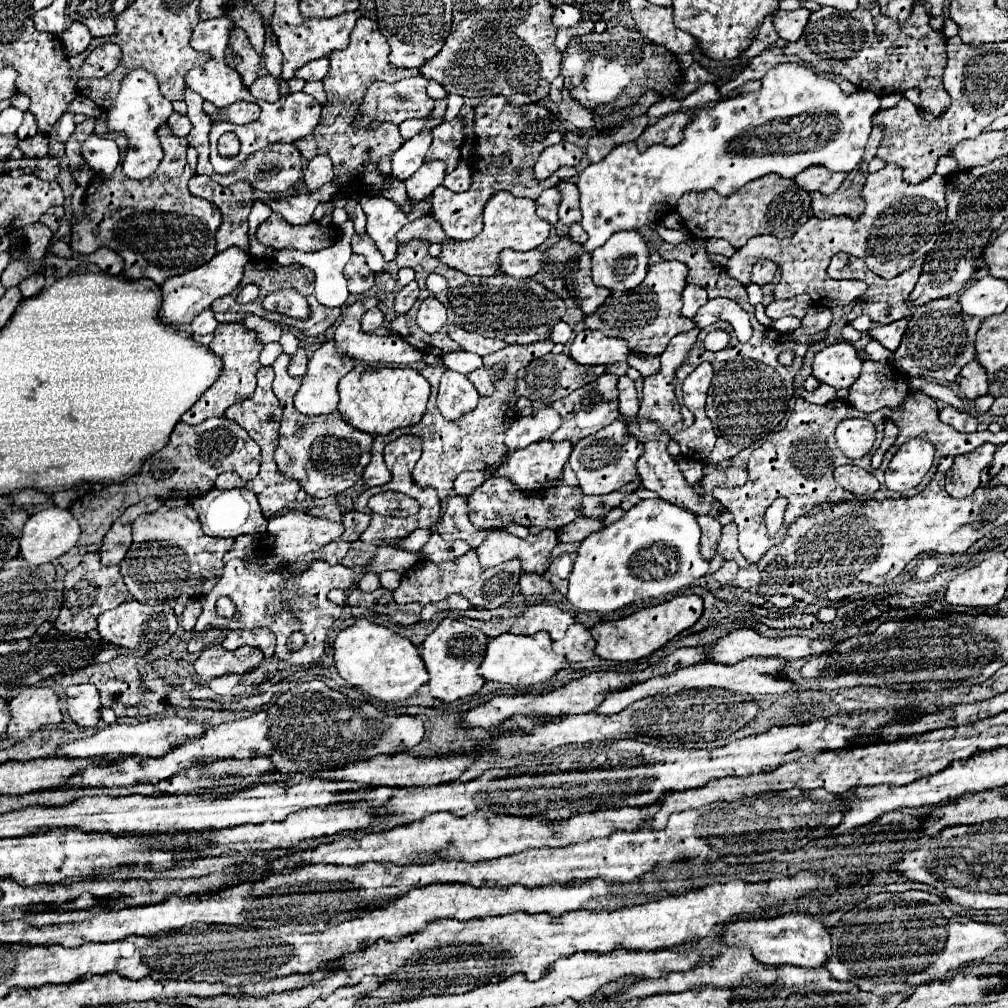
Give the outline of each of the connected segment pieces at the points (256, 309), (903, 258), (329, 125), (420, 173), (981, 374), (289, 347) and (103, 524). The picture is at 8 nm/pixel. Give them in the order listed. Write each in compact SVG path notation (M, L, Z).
M237 288L235 292L231 292L231 294L215 300L215 304L211 304L211 310L213 310L217 322L241 322L247 312L253 312L253 314L263 316L263 318L269 314L265 308L261 308L257 304L257 300L251 302L251 304L237 304L239 290L241 288Z
M887 164L883 170L869 174L867 182L861 190L861 196L865 198L865 212L859 218L847 218L847 216L835 216L835 218L825 218L819 220L815 216L811 216L791 238L777 238L777 236L755 236L751 238L743 248L739 248L733 258L729 258L727 262L727 274L735 280L739 280L743 286L751 283L750 273L751 266L761 260L761 258L771 258L775 264L779 264L783 278L781 284L777 284L777 298L793 298L797 294L809 294L813 302L823 304L827 308L831 306L847 306L853 300L857 300L863 292L865 292L865 282L859 280L833 280L827 276L827 266L829 260L835 252L849 252L853 256L859 256L867 262L869 270L875 272L877 276L883 278L893 278L897 274L901 274L903 270L911 268L911 264L925 256L933 246L937 236L941 234L941 226L945 224L945 178L943 176L929 176L927 180L919 182L919 184L907 184L901 176L901 168L897 164Z
M359 18L353 32L351 32L351 42L347 49L335 50L329 56L329 72L323 78L325 84L325 92L327 92L327 104L321 110L321 120L319 126L315 128L315 132L311 132L309 136L305 136L303 140L297 140L295 146L299 148L303 158L315 158L319 154L327 154L333 160L333 168L335 168L335 182L343 176L343 174L351 174L353 178L349 178L349 182L335 186L335 194L345 192L345 194L353 194L365 192L365 184L361 182L365 172L379 172L379 164L377 160L381 156L393 154L399 150L399 146L405 142L403 136L399 134L399 126L387 122L387 124L379 124L379 128L355 128L355 112L359 110L359 104L365 96L365 90L369 88L371 82L375 80L385 80L385 82L397 82L401 78L405 78L407 70L403 68L395 68L393 64L387 62L389 56L389 44L385 40L385 36L379 32L379 28L375 28L375 20L369 18Z
M435 160L435 162L425 162L413 176L409 176L405 180L407 186L407 196L413 202L419 202L427 196L431 196L431 192L443 182L445 176L445 164Z
M977 360L967 364L959 374L959 390L961 390L961 396L969 400L975 400L987 394L987 374Z
M289 330L283 332L279 344L283 346L283 352L287 352L287 354L295 354L299 350L299 338L293 332L289 332Z
M207 418L205 422L197 426L187 426L185 422L179 422L171 434L169 444L151 456L143 468L125 480L123 484L109 484L105 486L99 496L81 496L71 506L73 516L79 520L81 526L81 538L77 542L77 548L71 548L65 556L59 558L59 564L65 570L73 570L83 554L87 552L99 552L101 540L111 528L111 524L133 504L141 502L145 496L157 496L157 498L197 498L203 496L213 488L215 478L221 472L237 472L243 480L251 480L259 472L259 446L255 440L247 434L245 428L241 428L237 422L221 418Z

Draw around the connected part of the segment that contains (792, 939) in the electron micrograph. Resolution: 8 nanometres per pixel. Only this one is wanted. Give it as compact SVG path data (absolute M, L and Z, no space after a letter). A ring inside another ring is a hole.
M789 912L769 920L737 920L723 930L723 942L729 946L747 946L761 964L801 966L801 968L825 968L831 956L831 934L829 928L809 912Z

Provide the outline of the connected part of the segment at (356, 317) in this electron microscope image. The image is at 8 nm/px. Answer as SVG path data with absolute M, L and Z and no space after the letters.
M367 296L367 298L357 300L355 304L347 306L345 316L341 318L341 324L337 326L337 330L335 330L335 334L333 334L333 340L335 340L337 348L339 348L339 352L343 352L345 356L349 356L349 358L353 358L353 360L359 360L359 362L387 362L387 364L401 364L401 366L419 362L423 354L421 354L419 350L415 350L411 344L407 344L400 336L377 336L377 334L365 334L365 332L361 332L361 316L363 316L369 308L375 308L377 304L379 304L377 298Z

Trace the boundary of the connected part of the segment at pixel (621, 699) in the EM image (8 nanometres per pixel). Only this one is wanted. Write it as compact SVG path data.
M751 658L751 660L743 660L741 664L733 664L733 666L723 666L723 664L715 664L715 662L699 662L687 668L681 668L679 672L673 672L671 676L653 676L647 682L641 684L633 684L631 688L623 688L619 692L611 692L611 696L607 696L607 700L603 700L603 704L599 704L599 708L595 708L597 714L617 714L623 708L627 708L629 704L649 698L649 696L657 696L657 694L679 694L683 690L699 690L699 688L723 688L729 692L737 692L737 694L785 694L785 692L799 692L801 688L787 682L787 680L779 680L775 678L775 674L783 668L783 662L775 660L775 658Z

